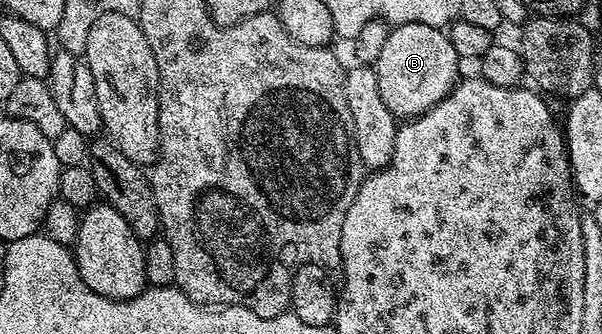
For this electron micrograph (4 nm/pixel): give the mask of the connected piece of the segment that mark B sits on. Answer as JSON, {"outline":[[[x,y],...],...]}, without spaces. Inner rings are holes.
{"outline":[[[427,24],[393,26],[375,63],[379,96],[383,96],[383,104],[391,108],[394,118],[417,118],[452,92],[459,81],[457,65],[457,53],[451,48],[451,40],[444,29]]]}

